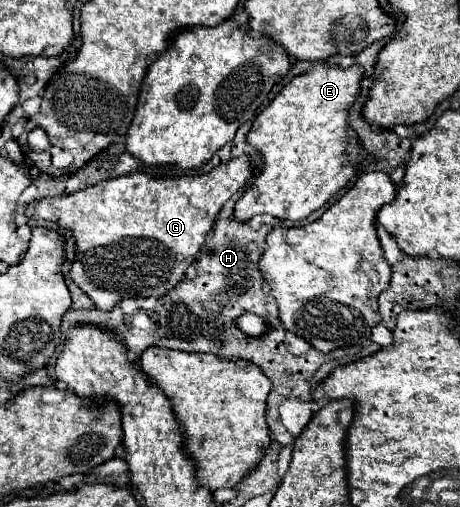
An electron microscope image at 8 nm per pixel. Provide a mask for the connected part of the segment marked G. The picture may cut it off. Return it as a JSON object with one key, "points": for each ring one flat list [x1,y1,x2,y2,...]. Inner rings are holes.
{"points":[[247,156,233,158,215,170,201,176,177,176,177,178,153,178,145,172,135,172,119,178,105,180,69,196,43,198,31,202,25,208,27,218,49,220,71,232,77,246,77,258,71,264,73,282,93,300,95,308,111,310,125,298,161,298,173,286,177,286,187,266,199,254,207,232,211,230,223,204,253,176,253,166]]}

